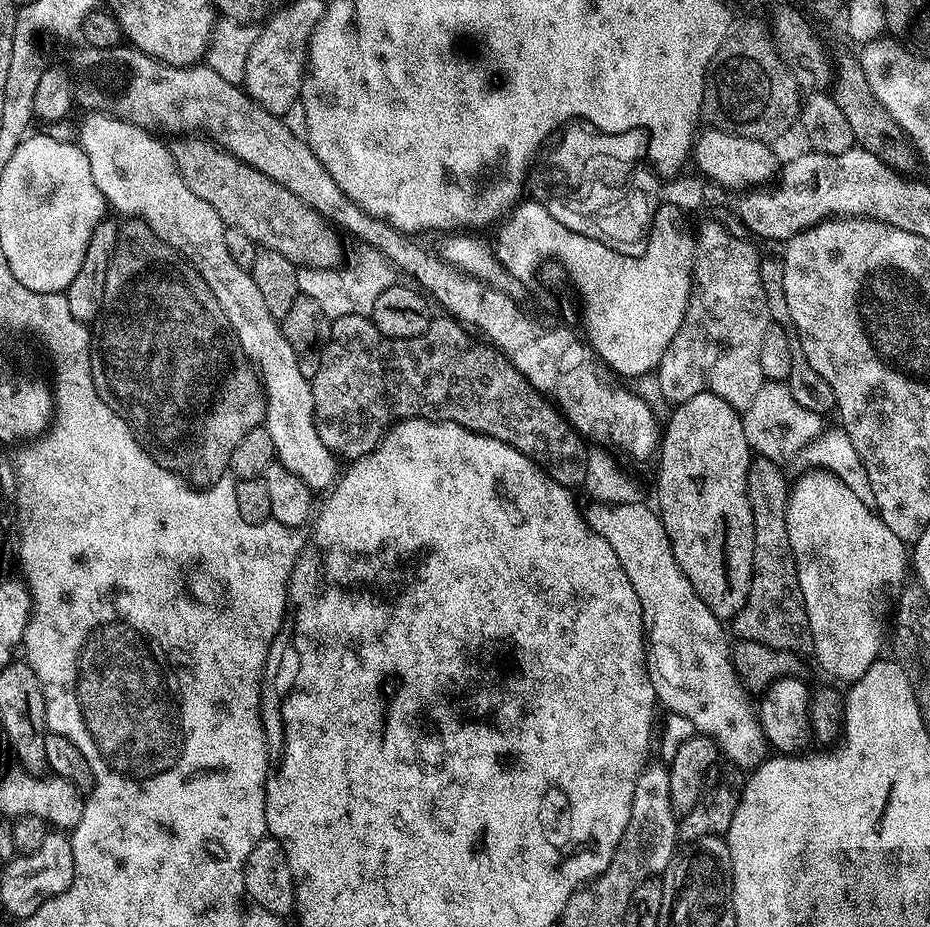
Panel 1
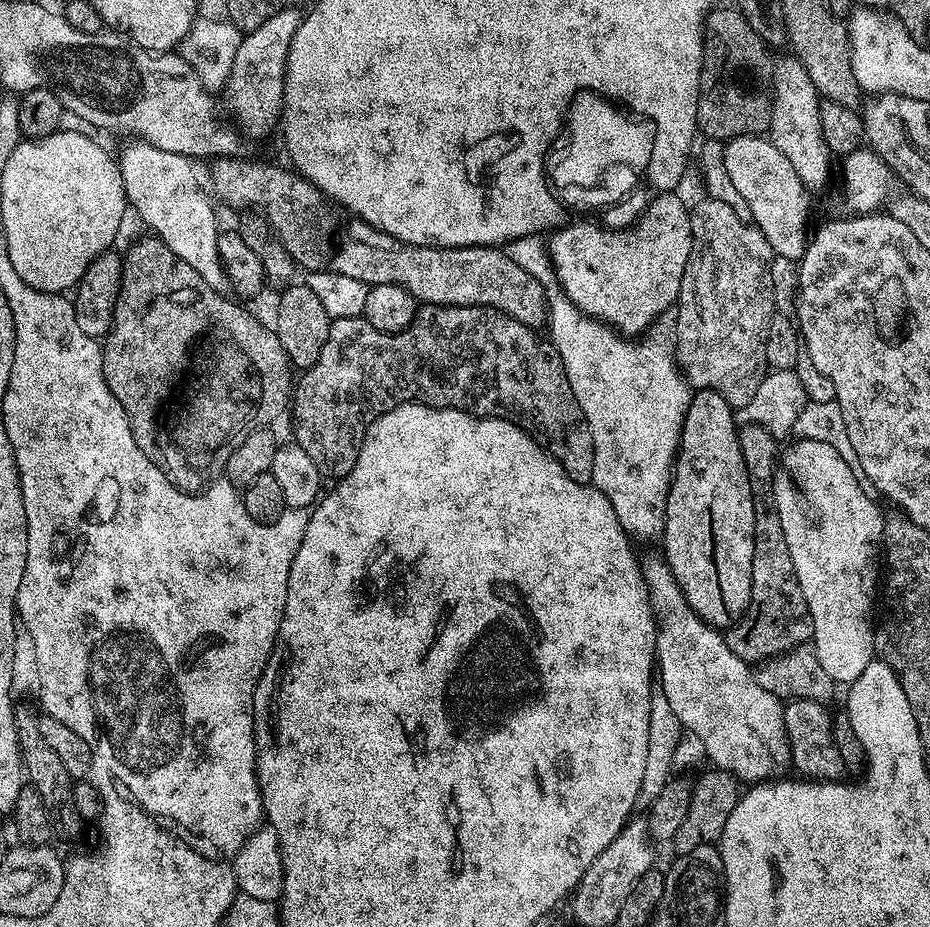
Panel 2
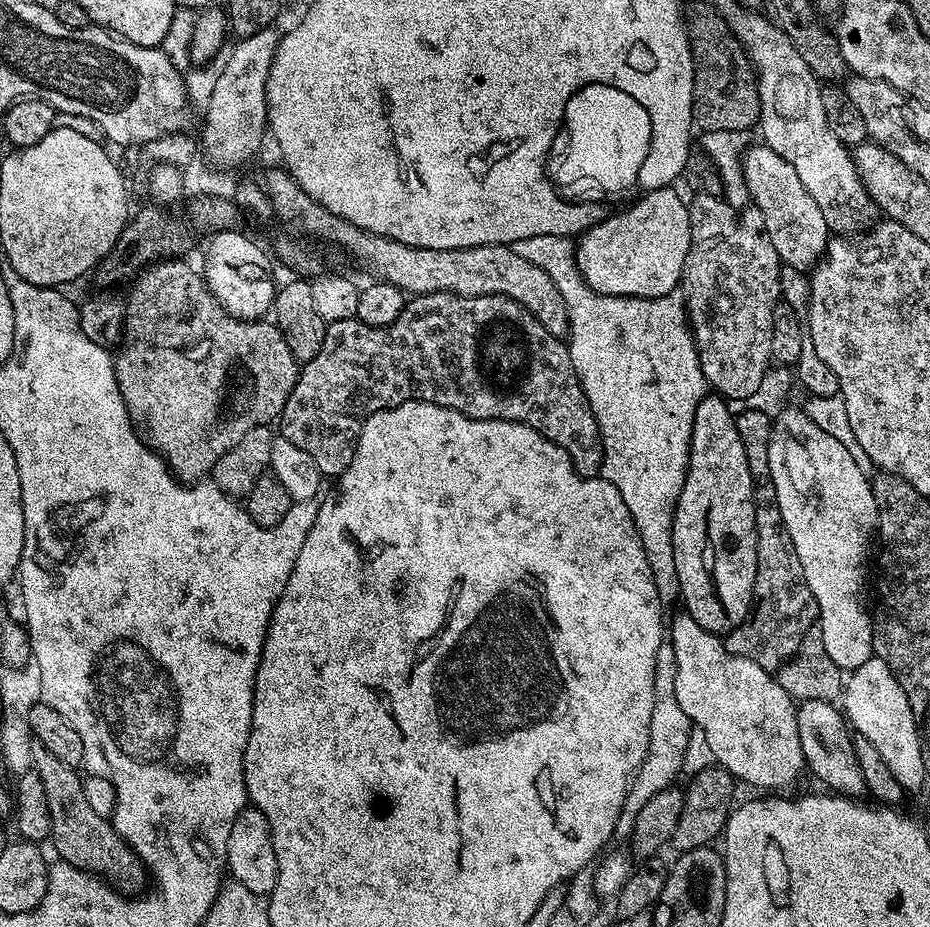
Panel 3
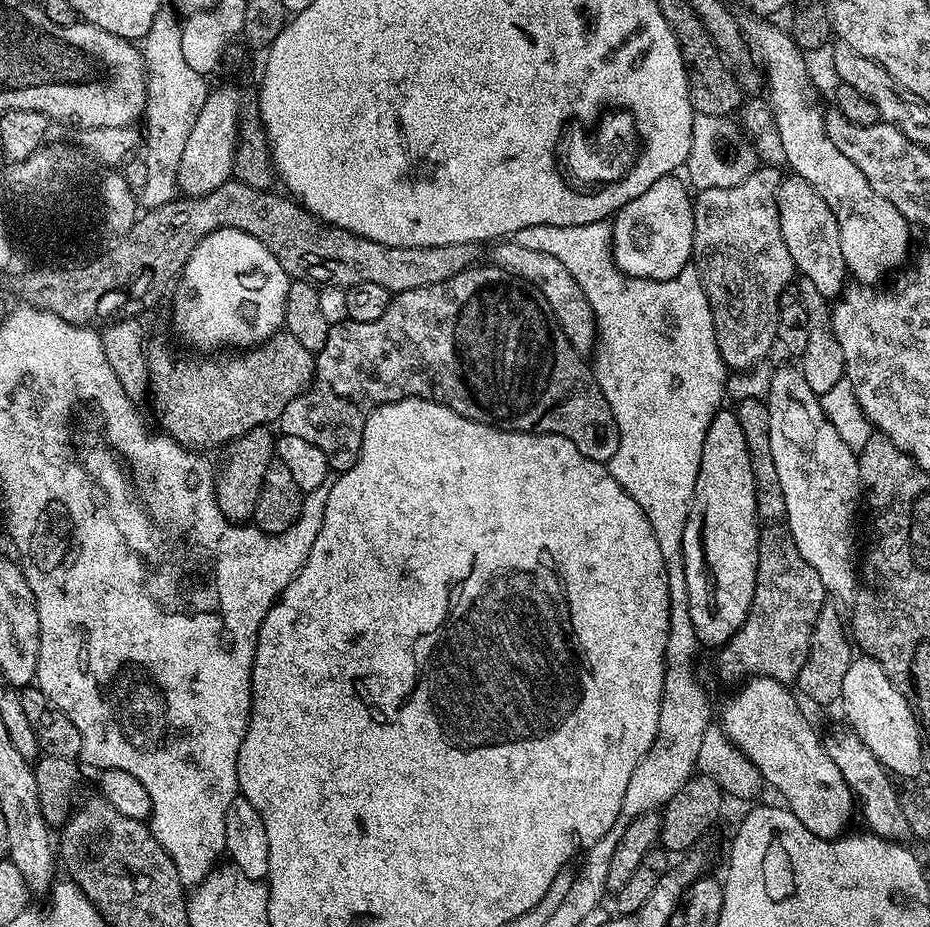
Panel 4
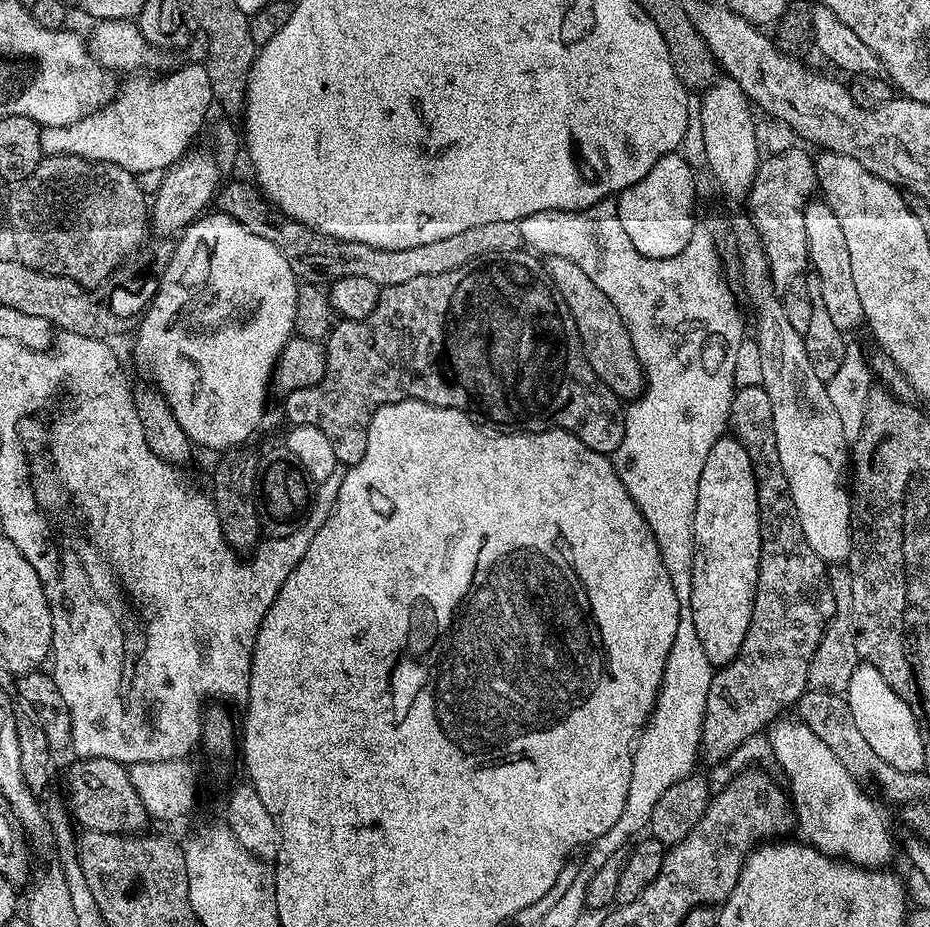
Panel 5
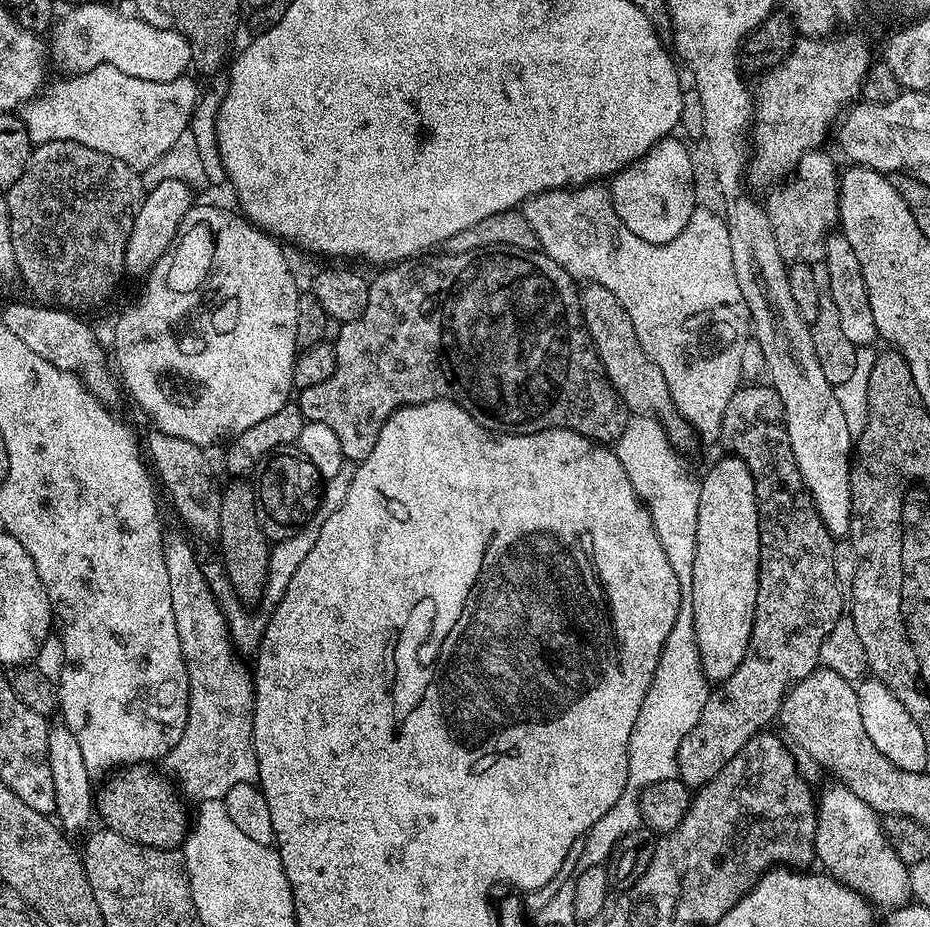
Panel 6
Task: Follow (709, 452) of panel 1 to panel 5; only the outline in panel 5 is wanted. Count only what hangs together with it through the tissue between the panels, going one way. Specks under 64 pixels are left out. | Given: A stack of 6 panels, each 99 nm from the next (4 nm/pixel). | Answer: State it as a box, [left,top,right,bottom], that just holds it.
[690,434,760,666]

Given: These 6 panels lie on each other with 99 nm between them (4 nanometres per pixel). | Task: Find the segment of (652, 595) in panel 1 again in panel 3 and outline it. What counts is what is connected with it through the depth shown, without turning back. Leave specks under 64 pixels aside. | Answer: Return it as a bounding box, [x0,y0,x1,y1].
[670,614,806,790]

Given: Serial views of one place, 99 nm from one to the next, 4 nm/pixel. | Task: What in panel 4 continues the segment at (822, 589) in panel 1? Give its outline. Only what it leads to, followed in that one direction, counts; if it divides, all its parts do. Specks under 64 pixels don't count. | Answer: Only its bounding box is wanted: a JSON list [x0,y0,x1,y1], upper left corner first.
[766,368,862,597]

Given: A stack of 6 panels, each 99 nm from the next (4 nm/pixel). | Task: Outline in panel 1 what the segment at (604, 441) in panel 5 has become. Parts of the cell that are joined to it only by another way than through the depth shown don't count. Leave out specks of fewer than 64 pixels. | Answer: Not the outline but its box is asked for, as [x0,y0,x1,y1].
[310,314,589,490]

